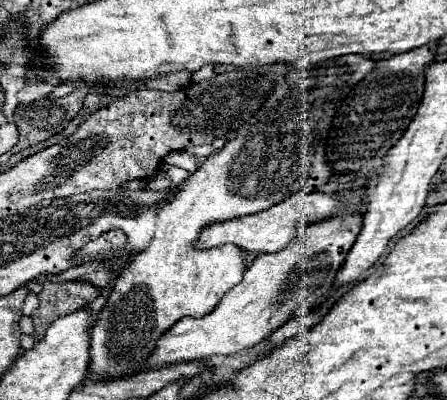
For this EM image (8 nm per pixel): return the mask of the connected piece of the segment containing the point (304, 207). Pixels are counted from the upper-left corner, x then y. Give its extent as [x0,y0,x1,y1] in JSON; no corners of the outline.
[195,192,341,254]

